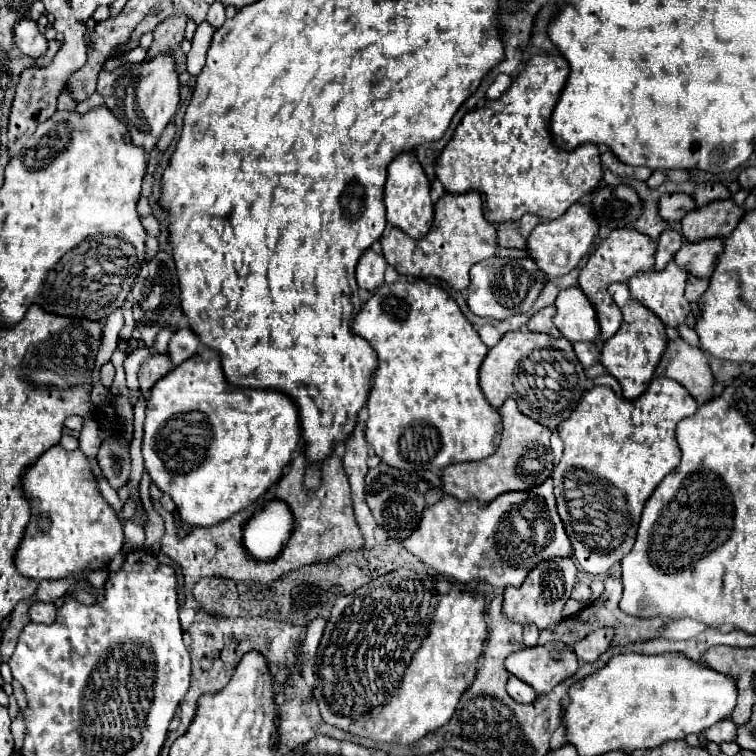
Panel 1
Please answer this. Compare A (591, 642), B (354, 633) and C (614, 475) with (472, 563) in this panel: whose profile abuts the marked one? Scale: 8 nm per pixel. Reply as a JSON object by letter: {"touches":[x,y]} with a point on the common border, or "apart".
{"A":"apart","B":{"touches":[449,579]},"C":{"touches":[560,517]}}

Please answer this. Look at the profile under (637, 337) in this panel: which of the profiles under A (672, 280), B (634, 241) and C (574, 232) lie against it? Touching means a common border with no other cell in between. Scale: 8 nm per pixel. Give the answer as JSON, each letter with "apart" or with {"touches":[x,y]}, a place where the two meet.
{"A":{"touches":[644,305]},"B":{"touches":[618,308]},"C":"apart"}

